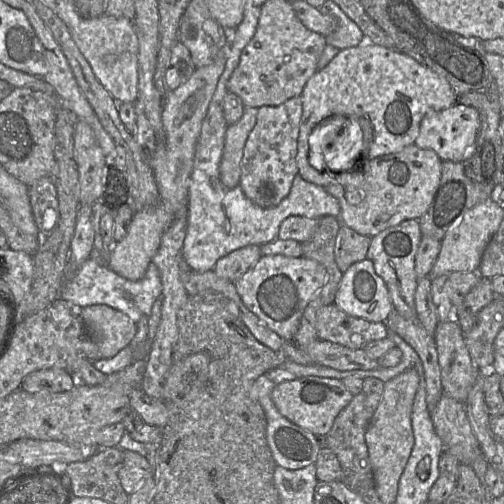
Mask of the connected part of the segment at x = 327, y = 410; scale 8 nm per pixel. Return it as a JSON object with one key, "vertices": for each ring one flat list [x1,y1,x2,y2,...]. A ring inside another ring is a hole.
{"vertices":[[313,376,282,382,272,391,272,401,281,415,315,436,327,436,335,418,352,398,342,380]]}

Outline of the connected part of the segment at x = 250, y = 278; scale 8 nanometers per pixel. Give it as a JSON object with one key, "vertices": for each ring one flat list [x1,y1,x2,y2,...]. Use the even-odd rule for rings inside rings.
{"vertices":[[262,256,257,264,235,282,243,304,285,341,293,341,304,309,325,285,327,271,319,262,305,257]]}

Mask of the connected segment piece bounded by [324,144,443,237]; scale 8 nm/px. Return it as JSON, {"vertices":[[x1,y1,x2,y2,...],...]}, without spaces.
{"vertices":[[412,144,400,152,366,159,357,165,365,180,364,197,358,204,347,202,346,191,339,183,330,183,324,188,338,200,343,225,361,235,374,237,405,220,418,220,427,211,440,184,442,162,433,150]]}

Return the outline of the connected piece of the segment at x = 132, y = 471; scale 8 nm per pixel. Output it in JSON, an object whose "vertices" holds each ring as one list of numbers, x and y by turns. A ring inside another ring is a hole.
{"vertices":[[131,450,124,451,124,460,119,470,119,479,124,491,134,493,148,477,152,476,150,461,143,455]]}

